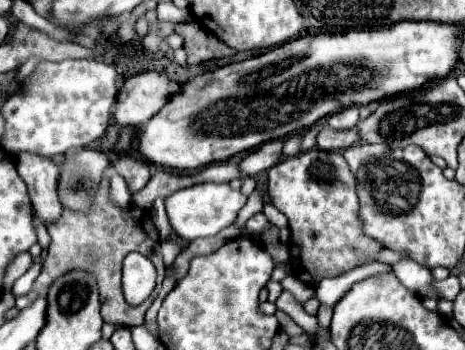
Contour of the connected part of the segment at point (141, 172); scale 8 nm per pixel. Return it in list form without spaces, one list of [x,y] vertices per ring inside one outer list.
[[[122,156],[116,164],[114,164],[116,172],[126,180],[128,190],[132,194],[136,194],[148,180],[150,180],[150,168],[144,160],[136,160],[136,158],[128,158]]]

